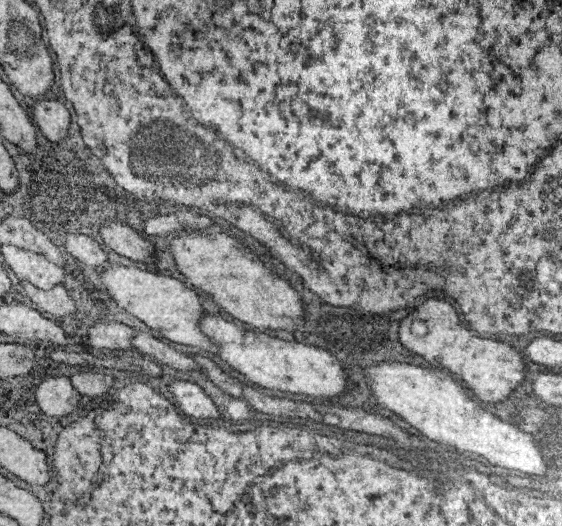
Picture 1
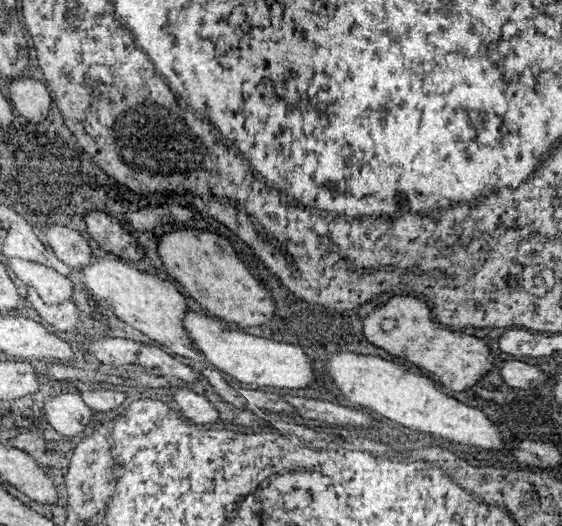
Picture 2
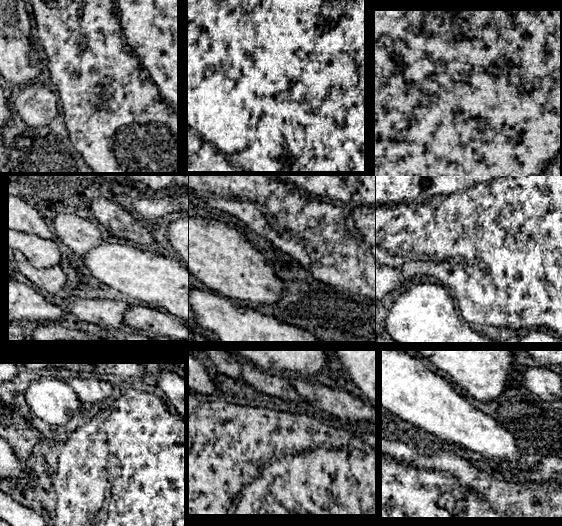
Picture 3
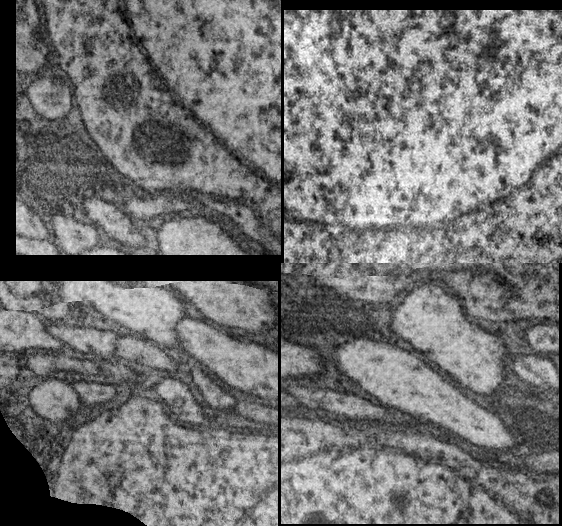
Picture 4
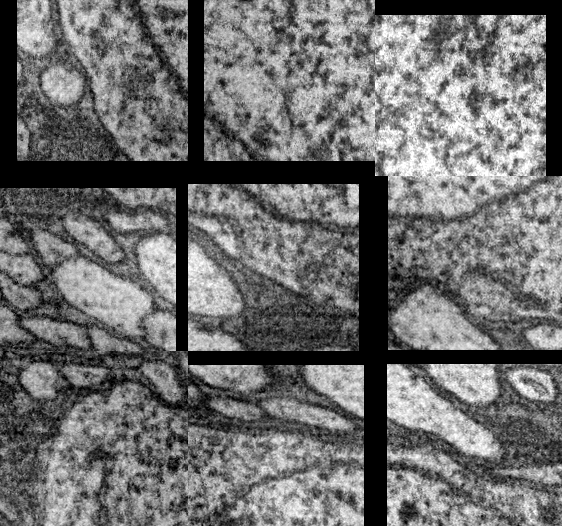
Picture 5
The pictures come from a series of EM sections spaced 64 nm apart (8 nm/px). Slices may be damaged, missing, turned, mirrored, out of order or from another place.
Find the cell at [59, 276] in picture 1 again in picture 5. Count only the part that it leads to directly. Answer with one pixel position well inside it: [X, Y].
[22, 268]

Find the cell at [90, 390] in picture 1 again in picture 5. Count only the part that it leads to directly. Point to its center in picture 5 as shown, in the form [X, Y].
[80, 377]

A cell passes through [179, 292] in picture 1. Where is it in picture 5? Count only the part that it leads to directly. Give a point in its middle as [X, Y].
[119, 303]

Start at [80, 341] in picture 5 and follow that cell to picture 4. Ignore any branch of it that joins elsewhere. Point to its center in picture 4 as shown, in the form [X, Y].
[86, 340]

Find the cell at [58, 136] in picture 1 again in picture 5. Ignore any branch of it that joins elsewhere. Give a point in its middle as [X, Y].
[64, 85]

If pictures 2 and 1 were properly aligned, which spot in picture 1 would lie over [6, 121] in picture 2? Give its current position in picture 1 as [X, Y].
[24, 135]

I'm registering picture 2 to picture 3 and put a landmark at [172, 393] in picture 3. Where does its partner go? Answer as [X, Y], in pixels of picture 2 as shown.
[178, 399]

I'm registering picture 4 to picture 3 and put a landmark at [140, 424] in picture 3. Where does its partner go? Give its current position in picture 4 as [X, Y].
[142, 429]

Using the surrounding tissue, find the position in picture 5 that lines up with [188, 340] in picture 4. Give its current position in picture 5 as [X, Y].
[167, 336]

